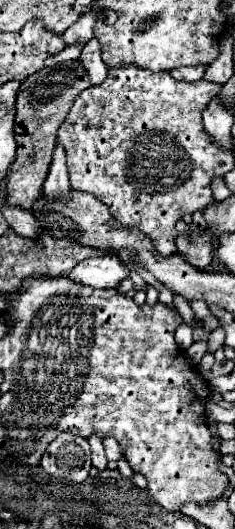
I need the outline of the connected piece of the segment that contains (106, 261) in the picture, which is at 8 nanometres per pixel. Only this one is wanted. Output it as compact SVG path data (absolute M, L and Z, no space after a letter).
M105 254L79 262L69 272L69 278L91 288L115 288L121 280L129 278L129 272L125 270L117 254Z

